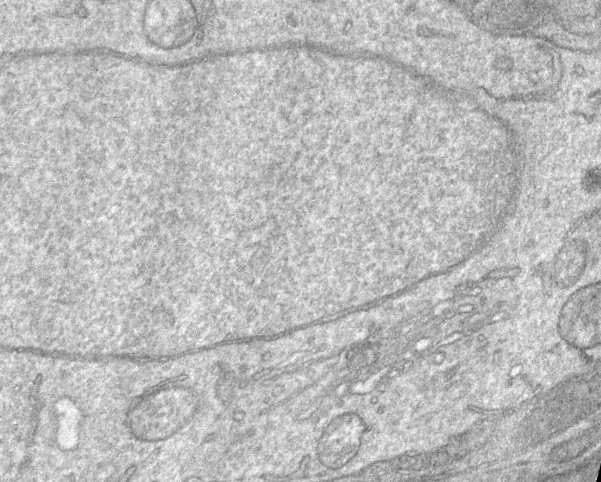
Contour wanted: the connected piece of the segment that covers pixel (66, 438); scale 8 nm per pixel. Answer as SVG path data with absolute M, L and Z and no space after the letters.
M68 397L57 400L54 407L57 419L58 447L64 450L73 449L78 441L83 413L76 403Z

